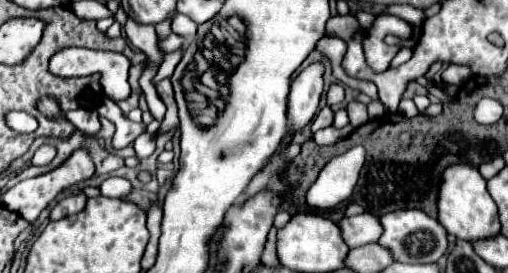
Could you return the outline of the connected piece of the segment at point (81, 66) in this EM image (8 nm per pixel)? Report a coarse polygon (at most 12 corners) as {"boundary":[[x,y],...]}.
{"boundary":[[69,47],[50,71],[60,77],[100,73],[112,101],[126,99],[130,61],[116,51]]}

